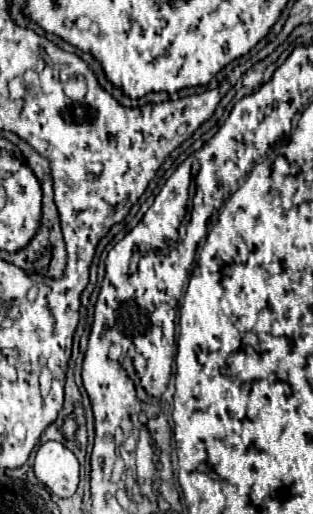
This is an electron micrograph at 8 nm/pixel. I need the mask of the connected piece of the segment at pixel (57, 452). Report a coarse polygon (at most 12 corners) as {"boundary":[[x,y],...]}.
{"boundary":[[45,442],[35,476],[57,496],[79,484],[79,462],[61,442]]}

